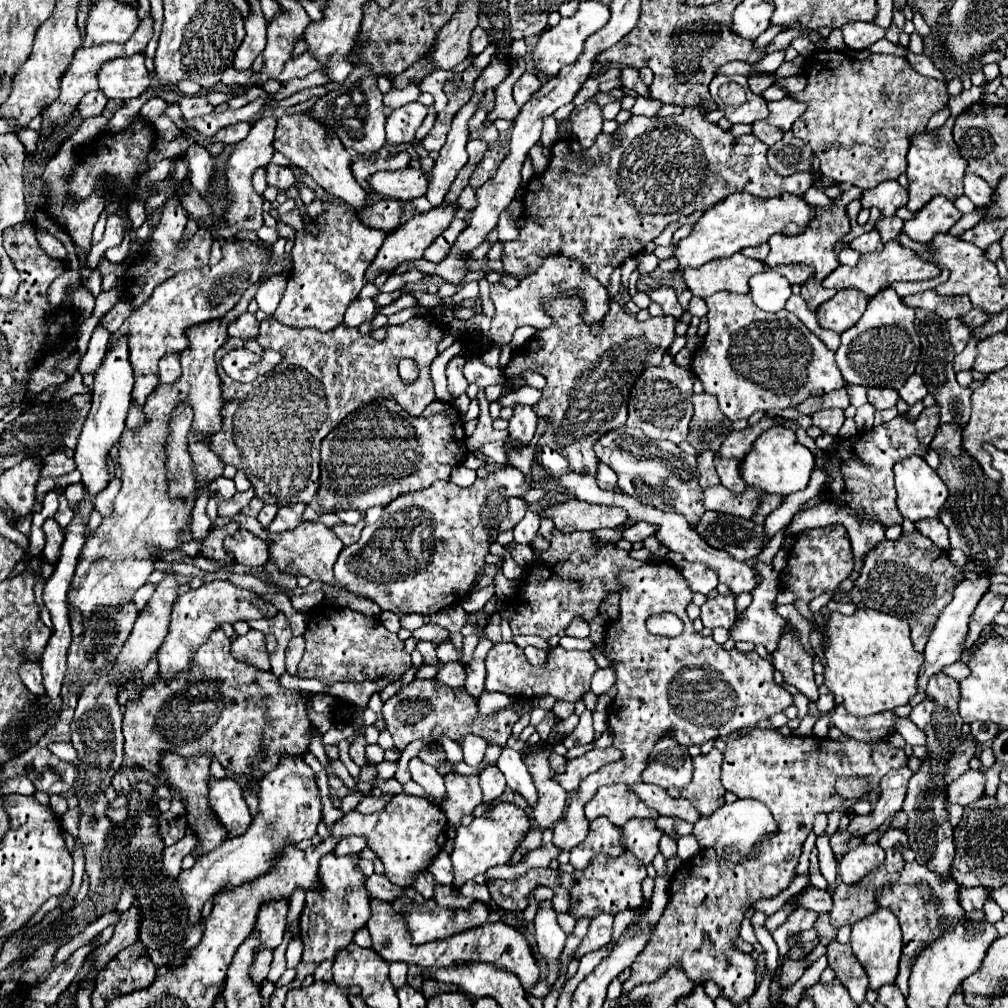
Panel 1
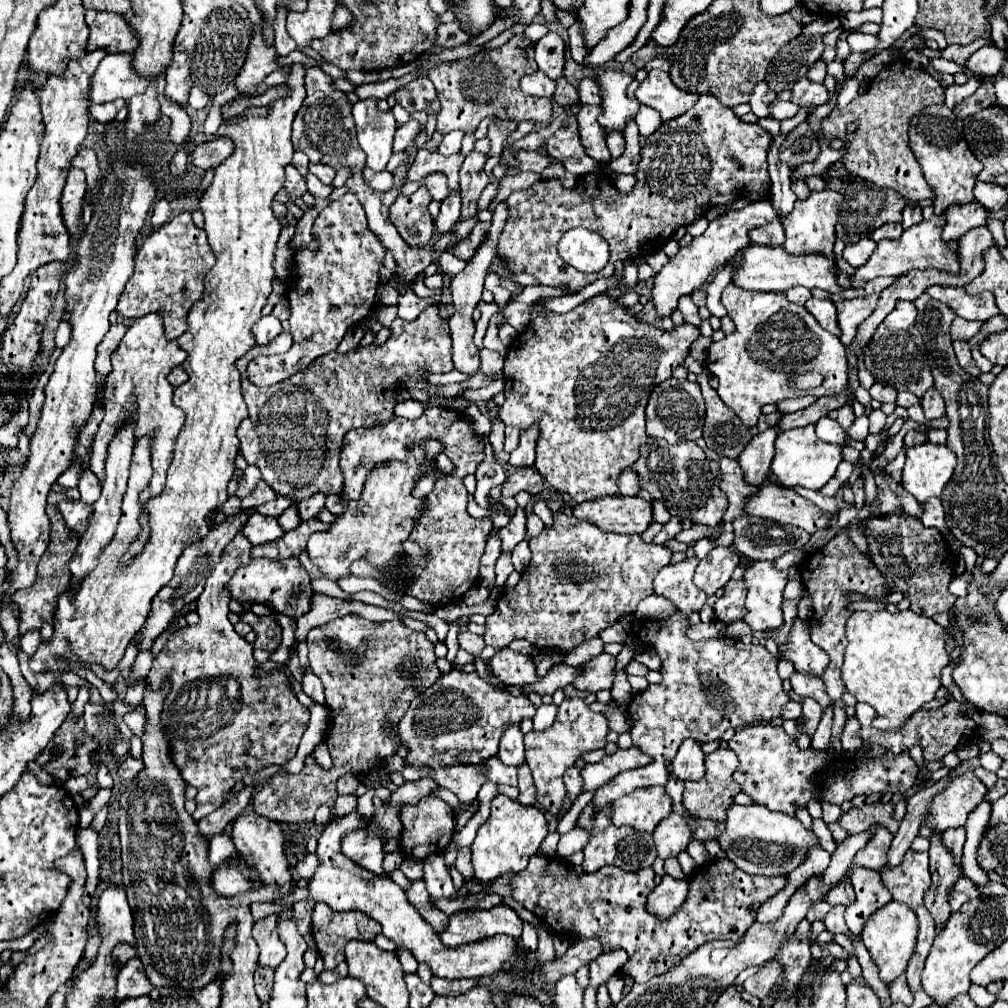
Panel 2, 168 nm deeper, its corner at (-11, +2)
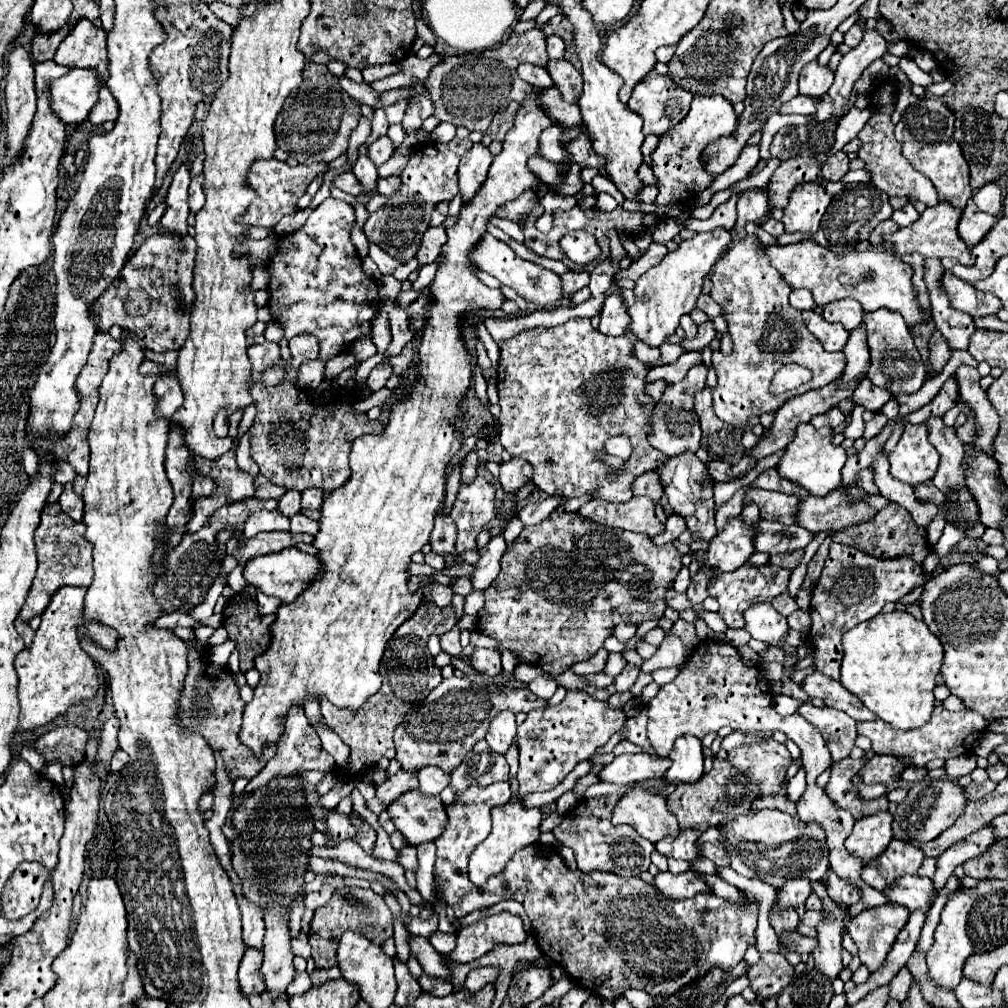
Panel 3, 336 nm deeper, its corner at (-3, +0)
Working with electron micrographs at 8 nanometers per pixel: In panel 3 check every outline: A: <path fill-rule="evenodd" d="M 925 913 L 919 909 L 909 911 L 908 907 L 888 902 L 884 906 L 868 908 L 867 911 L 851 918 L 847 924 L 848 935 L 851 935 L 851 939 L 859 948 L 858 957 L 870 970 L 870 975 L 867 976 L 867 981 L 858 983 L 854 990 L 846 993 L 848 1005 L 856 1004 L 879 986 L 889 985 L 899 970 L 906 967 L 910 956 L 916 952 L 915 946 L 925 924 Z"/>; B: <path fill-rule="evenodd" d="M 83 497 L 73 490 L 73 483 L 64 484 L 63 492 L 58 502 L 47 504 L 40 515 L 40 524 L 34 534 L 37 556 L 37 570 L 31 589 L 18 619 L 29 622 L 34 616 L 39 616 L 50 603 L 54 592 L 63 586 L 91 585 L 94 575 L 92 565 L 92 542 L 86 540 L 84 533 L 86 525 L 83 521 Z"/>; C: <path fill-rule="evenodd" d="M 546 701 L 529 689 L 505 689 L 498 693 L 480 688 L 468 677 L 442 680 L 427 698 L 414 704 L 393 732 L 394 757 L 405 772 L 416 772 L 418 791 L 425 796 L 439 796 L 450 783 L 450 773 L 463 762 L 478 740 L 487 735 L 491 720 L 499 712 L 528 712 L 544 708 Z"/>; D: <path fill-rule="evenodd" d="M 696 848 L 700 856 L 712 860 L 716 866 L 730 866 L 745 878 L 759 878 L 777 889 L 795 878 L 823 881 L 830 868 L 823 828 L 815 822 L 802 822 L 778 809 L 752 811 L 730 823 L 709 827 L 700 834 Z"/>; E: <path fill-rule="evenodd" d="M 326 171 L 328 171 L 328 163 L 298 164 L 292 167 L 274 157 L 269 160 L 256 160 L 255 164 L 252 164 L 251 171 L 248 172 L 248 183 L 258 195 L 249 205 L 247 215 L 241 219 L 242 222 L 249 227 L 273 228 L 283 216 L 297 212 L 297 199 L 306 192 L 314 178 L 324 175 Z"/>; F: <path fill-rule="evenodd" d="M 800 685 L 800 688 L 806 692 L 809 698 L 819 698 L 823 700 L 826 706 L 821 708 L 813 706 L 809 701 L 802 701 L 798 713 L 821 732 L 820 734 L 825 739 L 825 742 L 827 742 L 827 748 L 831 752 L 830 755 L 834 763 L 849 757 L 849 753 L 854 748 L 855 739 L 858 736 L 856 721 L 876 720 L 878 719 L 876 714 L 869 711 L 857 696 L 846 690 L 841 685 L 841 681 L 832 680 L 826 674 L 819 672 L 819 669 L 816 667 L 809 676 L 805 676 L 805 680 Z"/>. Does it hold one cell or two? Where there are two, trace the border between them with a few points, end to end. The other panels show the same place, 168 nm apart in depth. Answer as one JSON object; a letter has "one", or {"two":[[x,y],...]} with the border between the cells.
{"A":{"two":[[910,911],[906,922],[895,937],[882,964],[870,973]]},"B":{"two":[[58,501],[59,506],[72,519],[81,521]]},"C":{"two":[[415,771],[432,764],[449,773]]},"D":{"two":[[718,827],[717,829],[723,839],[723,846],[730,865]]},"E":"one","F":{"two":[[825,706],[844,711],[855,721]]}}

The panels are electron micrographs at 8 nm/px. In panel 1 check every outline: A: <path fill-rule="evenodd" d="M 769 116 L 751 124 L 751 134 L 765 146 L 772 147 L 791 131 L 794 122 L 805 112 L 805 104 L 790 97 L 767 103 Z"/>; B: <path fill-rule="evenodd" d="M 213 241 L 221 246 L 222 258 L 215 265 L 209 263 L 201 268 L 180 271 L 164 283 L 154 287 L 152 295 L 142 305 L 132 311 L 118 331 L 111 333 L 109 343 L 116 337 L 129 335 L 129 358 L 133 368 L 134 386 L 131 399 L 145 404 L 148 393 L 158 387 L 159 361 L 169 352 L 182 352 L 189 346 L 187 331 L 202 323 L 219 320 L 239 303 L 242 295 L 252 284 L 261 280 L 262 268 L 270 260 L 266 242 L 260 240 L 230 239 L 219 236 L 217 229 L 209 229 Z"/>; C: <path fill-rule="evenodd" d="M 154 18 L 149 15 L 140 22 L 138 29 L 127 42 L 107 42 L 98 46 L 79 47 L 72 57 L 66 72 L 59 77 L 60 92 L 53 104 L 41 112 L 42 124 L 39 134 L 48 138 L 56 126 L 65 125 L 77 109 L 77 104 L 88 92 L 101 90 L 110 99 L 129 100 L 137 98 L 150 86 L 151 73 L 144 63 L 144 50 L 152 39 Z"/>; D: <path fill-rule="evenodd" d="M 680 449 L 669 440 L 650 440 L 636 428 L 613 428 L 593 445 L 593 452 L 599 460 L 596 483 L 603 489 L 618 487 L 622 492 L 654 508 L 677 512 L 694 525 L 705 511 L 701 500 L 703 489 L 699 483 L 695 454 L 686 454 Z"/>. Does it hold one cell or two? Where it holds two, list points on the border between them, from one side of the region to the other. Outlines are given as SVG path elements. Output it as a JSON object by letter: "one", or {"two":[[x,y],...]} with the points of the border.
{"A":"one","B":"one","C":{"two":[[143,53],[138,52],[110,59],[98,72],[100,88]]},"D":{"two":[[599,463],[604,463],[616,475],[617,486]]}}

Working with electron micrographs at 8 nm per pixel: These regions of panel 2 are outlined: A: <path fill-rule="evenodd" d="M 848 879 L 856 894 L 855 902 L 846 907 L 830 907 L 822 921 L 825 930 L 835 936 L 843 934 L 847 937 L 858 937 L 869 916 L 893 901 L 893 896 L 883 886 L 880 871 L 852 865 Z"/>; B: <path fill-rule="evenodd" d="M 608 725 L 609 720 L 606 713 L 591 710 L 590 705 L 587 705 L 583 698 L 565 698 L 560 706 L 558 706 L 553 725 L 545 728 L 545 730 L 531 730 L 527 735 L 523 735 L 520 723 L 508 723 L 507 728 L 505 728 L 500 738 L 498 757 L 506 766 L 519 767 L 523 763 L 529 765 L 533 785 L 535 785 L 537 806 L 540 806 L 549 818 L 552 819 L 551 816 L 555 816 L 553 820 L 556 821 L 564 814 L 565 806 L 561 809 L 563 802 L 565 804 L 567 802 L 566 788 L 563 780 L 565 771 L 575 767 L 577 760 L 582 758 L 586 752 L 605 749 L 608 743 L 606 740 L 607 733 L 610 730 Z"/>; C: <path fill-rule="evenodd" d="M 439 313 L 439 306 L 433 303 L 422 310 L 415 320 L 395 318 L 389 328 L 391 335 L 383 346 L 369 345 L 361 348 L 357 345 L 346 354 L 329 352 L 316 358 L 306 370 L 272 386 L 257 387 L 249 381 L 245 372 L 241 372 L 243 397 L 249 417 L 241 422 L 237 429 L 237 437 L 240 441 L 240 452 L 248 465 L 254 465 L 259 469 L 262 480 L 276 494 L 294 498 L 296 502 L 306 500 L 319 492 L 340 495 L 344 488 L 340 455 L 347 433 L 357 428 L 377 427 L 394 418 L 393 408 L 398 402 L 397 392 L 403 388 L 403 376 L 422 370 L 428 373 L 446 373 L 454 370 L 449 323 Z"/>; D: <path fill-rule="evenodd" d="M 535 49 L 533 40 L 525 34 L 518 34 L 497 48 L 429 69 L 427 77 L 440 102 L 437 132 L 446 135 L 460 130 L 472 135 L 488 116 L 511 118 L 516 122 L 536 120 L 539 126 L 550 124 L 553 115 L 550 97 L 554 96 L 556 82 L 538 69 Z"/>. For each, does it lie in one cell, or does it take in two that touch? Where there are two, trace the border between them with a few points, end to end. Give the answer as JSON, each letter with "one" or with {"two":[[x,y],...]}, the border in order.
{"A":{"two":[[846,907],[844,919],[848,929],[854,935]]},"B":{"two":[[524,735],[523,746],[526,762]]},"C":"one","D":{"two":[[537,69],[525,73],[519,79],[520,89],[531,95],[549,97]]}}

